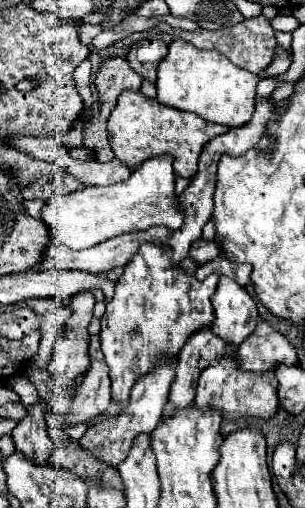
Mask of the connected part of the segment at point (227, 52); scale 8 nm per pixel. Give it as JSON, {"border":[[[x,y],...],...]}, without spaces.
{"border":[[[256,16],[250,20],[244,20],[240,24],[234,24],[230,28],[220,28],[220,30],[204,30],[198,28],[194,32],[184,32],[184,30],[176,30],[170,28],[168,24],[160,24],[162,30],[162,38],[170,44],[176,36],[186,38],[186,42],[196,44],[198,48],[204,50],[218,50],[224,56],[228,56],[236,66],[248,70],[248,72],[260,72],[264,70],[268,64],[272,64],[272,60],[276,58],[276,48],[278,48],[278,40],[276,40],[276,30],[272,28],[272,20],[268,20],[266,16]]]}

